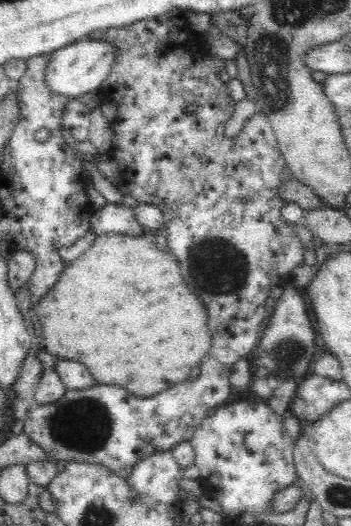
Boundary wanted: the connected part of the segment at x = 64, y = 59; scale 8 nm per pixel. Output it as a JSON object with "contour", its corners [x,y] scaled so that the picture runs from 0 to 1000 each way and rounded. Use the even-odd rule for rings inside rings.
{"contour":[[[234,72],[140,103],[125,152],[151,177],[194,188],[259,175],[279,177],[288,158],[305,150],[325,124],[325,112],[330,112],[330,91],[319,84],[296,76]]]}

